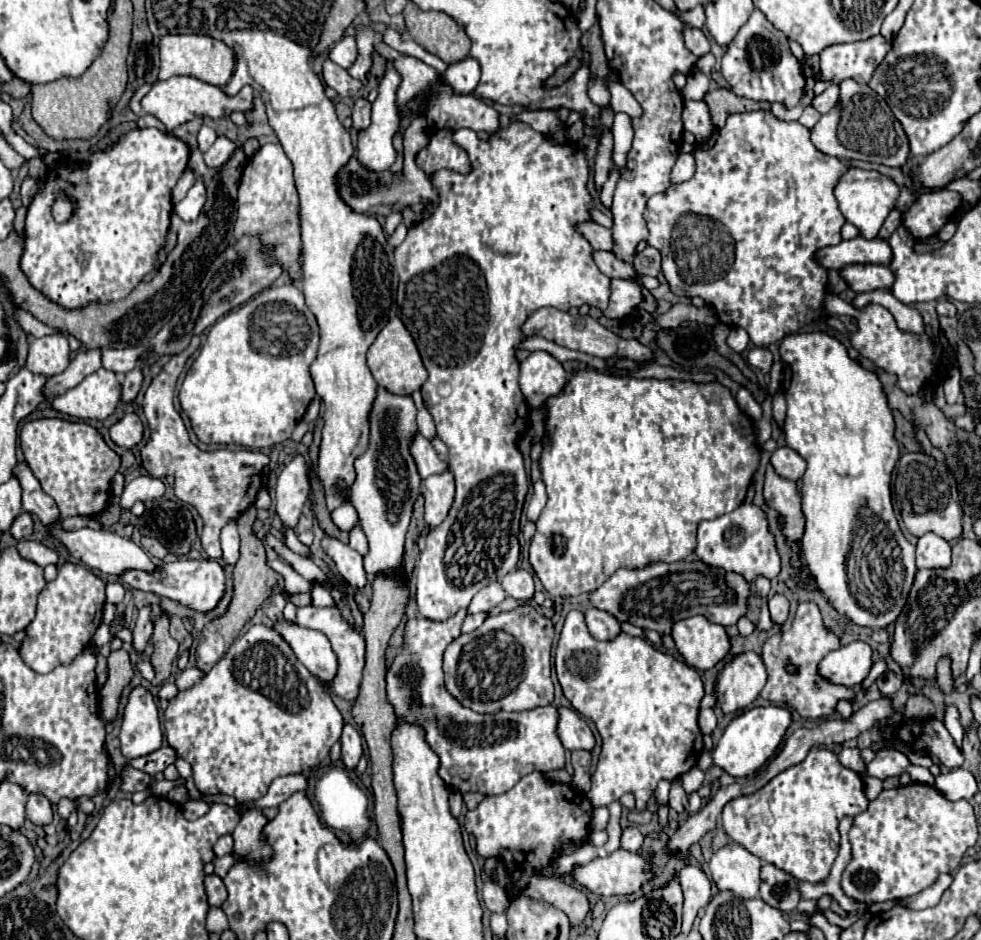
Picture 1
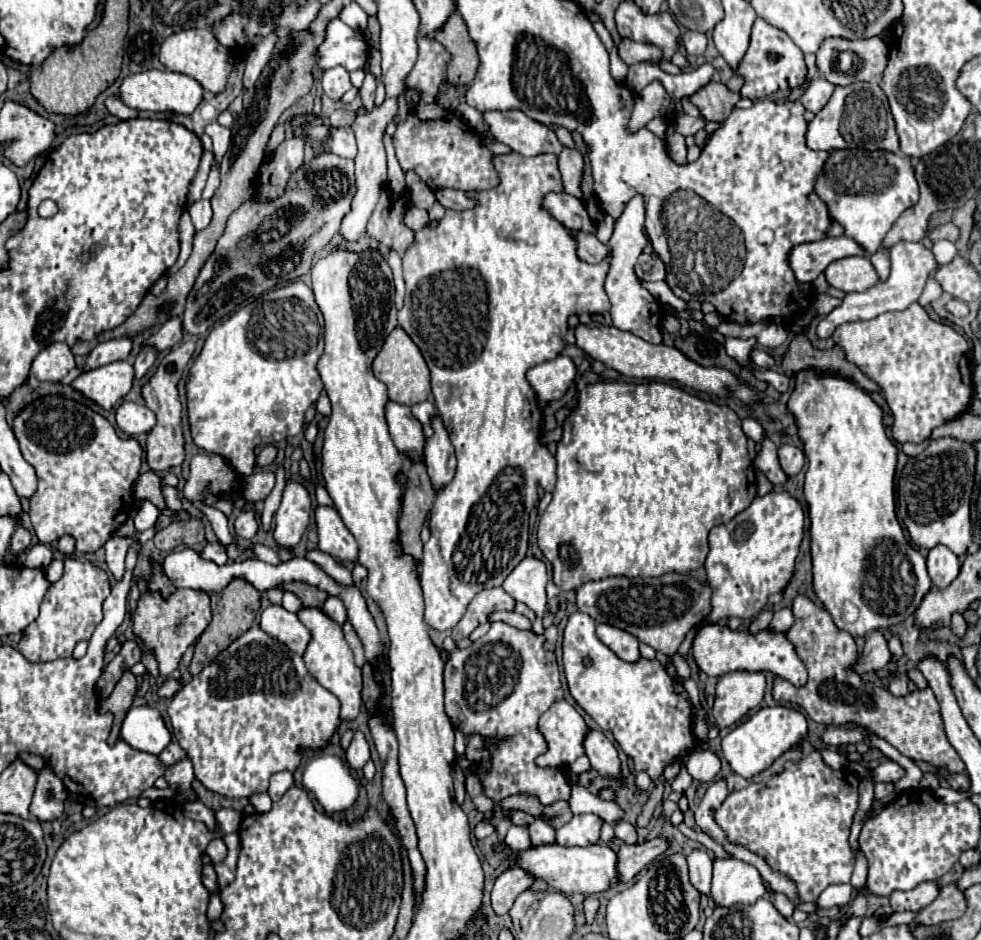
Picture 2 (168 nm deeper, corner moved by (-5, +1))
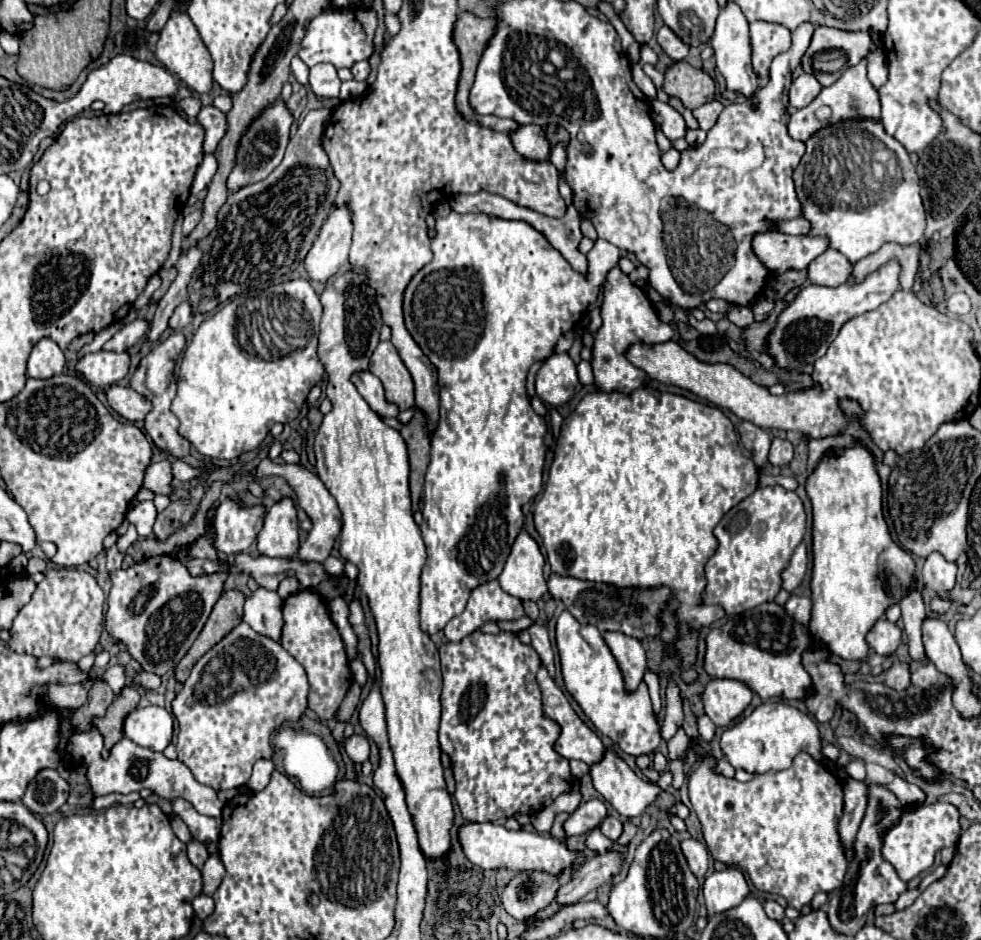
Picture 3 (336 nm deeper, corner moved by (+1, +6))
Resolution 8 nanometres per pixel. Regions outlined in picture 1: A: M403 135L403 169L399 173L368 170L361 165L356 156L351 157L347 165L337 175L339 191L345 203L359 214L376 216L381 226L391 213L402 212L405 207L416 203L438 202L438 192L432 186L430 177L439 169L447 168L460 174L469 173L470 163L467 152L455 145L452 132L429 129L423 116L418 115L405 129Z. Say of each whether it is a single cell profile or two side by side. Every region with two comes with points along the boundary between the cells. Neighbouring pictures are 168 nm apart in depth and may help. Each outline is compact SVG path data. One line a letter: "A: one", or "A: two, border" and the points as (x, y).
A: two, border (429, 129), (427, 131), (428, 142), (415, 158), (418, 166), (429, 178)

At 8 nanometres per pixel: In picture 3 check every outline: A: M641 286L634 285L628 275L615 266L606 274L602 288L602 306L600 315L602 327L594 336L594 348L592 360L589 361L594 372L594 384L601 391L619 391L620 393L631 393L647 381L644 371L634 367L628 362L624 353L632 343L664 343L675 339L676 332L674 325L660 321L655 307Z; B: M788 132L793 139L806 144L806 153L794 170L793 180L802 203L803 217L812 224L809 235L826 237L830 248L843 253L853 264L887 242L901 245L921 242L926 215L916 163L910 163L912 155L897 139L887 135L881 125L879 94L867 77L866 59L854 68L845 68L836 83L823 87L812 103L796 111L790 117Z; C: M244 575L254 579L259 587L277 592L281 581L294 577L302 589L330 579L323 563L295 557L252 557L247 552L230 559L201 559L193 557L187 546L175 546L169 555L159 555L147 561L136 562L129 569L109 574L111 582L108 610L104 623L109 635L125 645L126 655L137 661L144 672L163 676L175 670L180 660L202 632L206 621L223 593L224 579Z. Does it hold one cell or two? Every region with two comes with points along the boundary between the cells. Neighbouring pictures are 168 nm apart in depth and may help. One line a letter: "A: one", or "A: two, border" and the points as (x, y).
A: one
B: two, border (880, 122), (870, 119), (839, 120), (836, 123), (820, 128), (805, 142)
C: two, border (168, 555), (173, 556), (179, 561), (191, 576), (225, 573), (229, 577)

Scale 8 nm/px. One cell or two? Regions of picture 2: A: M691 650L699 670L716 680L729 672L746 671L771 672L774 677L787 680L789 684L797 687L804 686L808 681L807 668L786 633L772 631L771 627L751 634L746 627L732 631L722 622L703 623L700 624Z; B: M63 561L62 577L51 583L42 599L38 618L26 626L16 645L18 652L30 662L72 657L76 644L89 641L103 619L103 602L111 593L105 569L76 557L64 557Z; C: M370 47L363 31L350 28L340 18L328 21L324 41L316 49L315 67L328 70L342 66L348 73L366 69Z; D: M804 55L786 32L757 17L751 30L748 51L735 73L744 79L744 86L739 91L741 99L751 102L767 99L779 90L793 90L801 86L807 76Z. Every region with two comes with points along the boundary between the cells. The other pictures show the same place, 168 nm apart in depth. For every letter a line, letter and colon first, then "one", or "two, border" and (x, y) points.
A: one
B: one
C: one
D: one

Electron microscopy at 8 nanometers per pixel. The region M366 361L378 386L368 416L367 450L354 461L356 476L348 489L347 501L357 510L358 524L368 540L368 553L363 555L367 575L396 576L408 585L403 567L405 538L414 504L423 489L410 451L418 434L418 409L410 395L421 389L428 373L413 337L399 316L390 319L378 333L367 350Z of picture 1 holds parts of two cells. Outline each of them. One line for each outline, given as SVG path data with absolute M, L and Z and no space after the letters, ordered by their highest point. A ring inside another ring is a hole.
M399 316L390 319L378 333L367 350L366 361L378 386L395 395L412 395L414 391L421 389L428 377L416 343Z
M377 386L375 400L368 416L367 450L354 461L355 479L348 489L348 500L357 510L361 530L368 540L363 565L367 575L396 576L402 584L409 579L403 567L405 538L414 504L421 495L422 478L410 447L418 434L417 406L409 395L395 395Z

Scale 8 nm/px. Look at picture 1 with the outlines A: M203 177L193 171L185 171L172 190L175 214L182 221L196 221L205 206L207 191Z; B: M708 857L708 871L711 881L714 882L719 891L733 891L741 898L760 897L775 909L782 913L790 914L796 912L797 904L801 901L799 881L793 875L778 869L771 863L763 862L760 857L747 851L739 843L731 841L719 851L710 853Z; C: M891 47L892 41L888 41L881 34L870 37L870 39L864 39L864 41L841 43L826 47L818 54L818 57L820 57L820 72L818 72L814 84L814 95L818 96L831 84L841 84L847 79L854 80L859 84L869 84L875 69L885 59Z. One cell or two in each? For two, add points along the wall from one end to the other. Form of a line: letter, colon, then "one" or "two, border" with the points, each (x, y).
A: two, border (194, 174), (192, 184), (186, 190), (184, 197), (173, 205)
B: two, border (763, 862), (759, 869), (760, 896)
C: one

